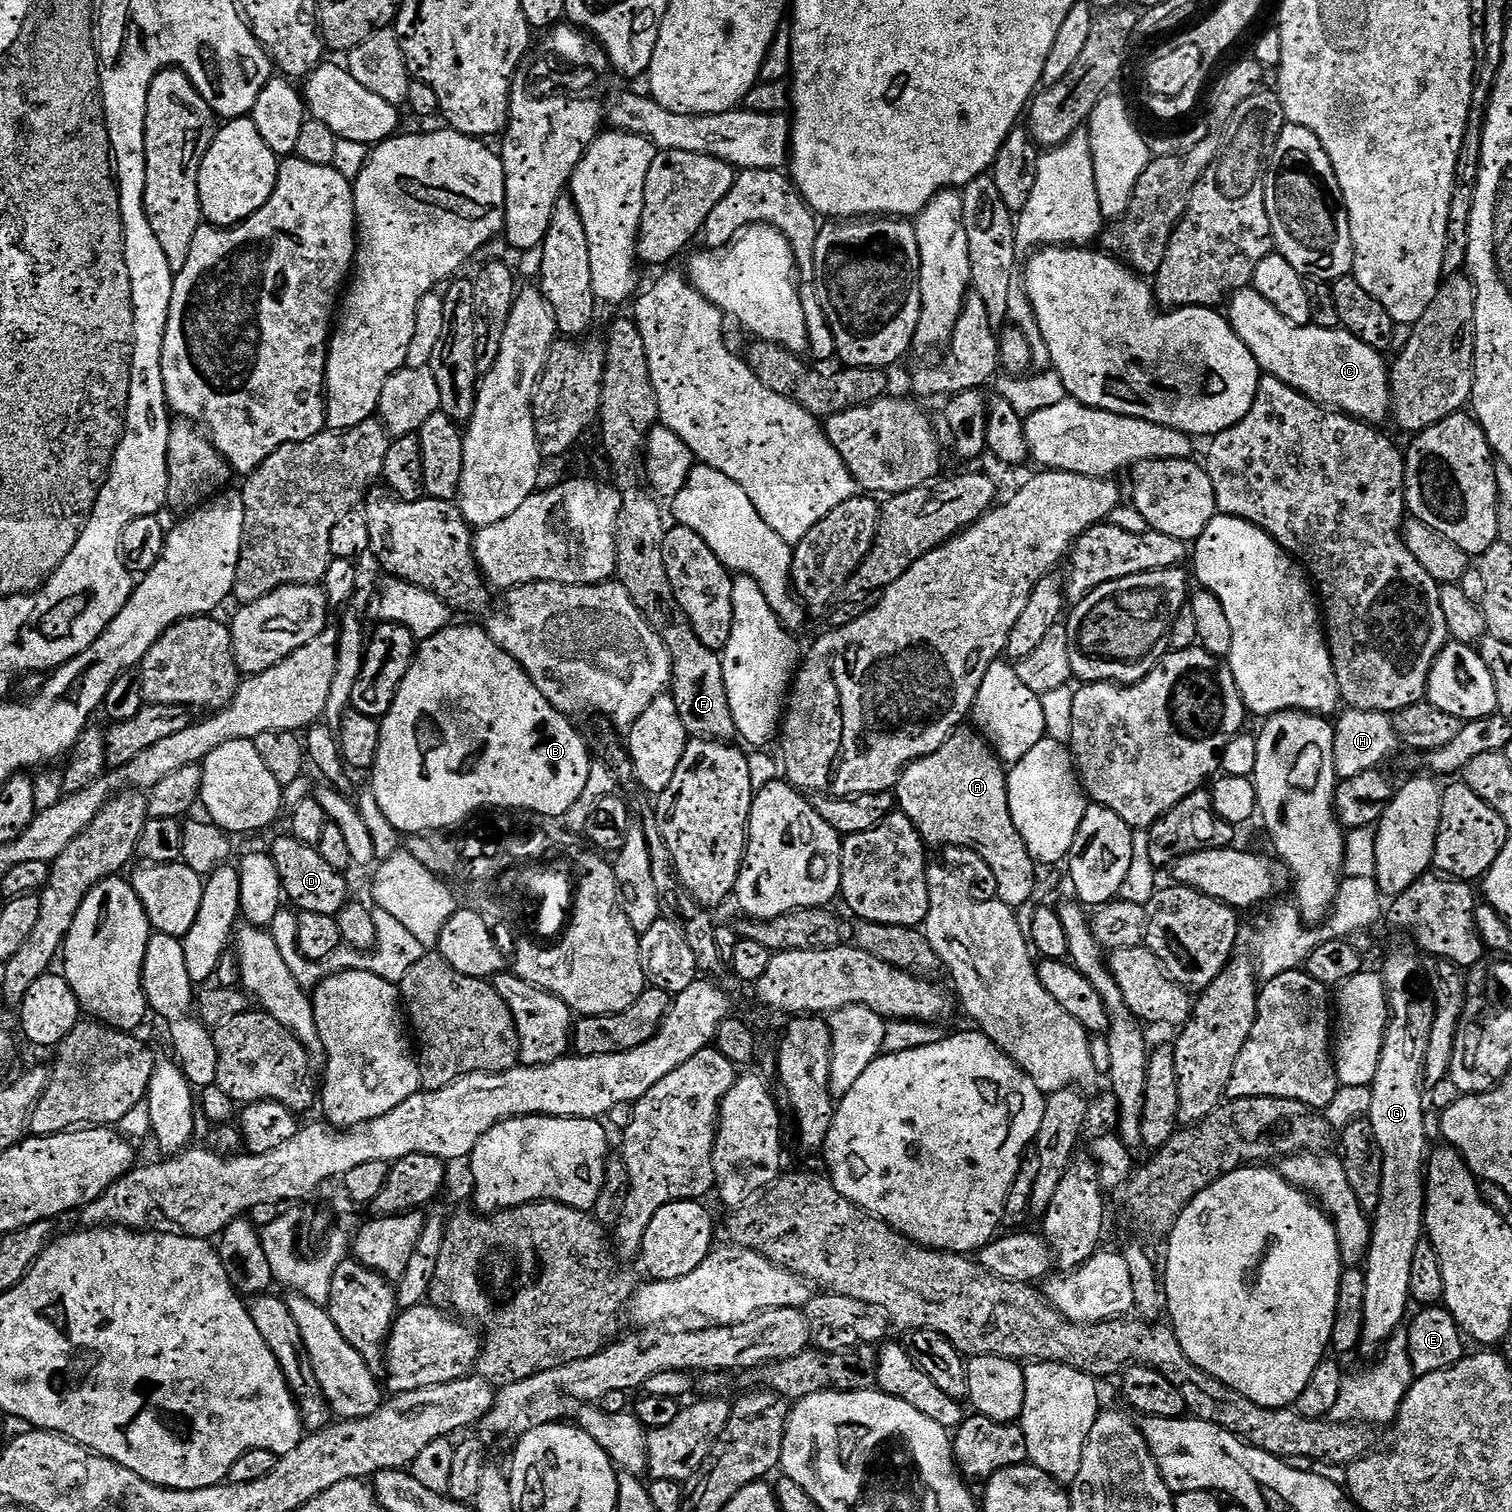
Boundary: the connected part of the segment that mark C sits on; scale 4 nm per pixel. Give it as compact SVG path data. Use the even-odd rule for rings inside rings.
M1249 286L1231 293L1227 301L1226 315L1232 323L1232 328L1246 342L1250 354L1258 362L1261 373L1278 378L1286 382L1292 388L1296 388L1304 396L1308 396L1315 404L1327 406L1329 409L1342 412L1346 416L1364 421L1373 426L1383 425L1383 420L1389 419L1392 410L1392 382L1390 379L1390 364L1383 360L1381 349L1366 346L1354 334L1350 334L1343 327L1318 328L1315 326L1301 326L1291 324L1262 294L1258 294L1255 288Z

